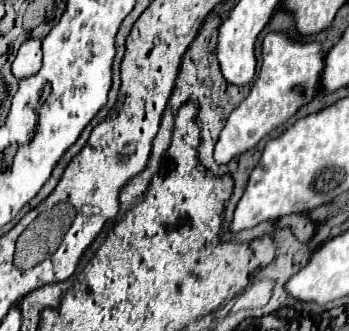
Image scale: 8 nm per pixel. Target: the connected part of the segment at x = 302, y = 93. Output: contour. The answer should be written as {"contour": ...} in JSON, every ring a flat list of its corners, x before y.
{"contour":[[267,33,261,43,261,71,251,93,229,115,215,145,215,161,229,163,233,157,253,149,265,135,287,123,299,107,307,105,319,89,323,51,319,43,295,43,285,33]]}

